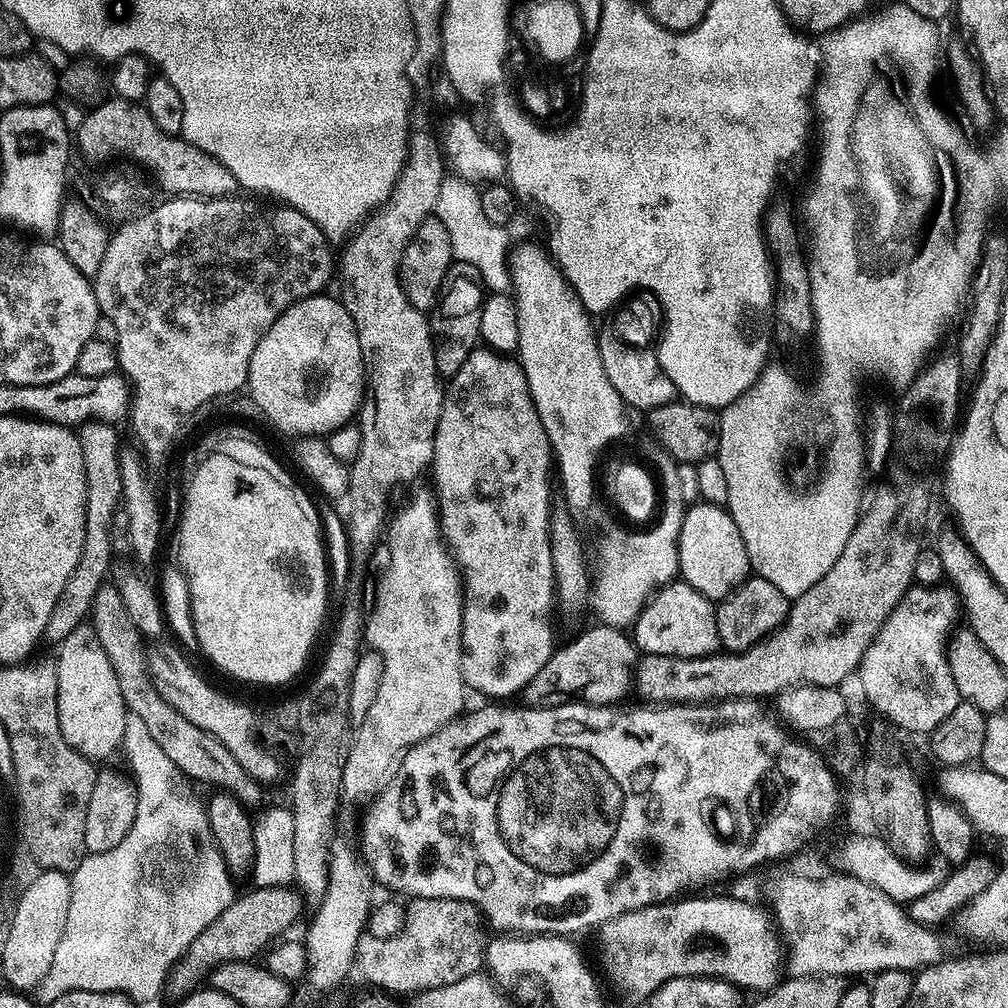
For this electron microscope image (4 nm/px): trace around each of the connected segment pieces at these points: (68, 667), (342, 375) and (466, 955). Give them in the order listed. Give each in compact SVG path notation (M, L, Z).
M85 622L75 627L74 630L67 635L67 638L59 643L58 648L60 648L58 654L56 653L56 669L58 670L58 720L59 725L62 727L62 736L65 738L68 745L74 747L74 749L82 753L84 757L93 762L101 762L100 760L108 757L110 754L114 753L115 750L117 753L117 750L123 745L125 734L127 708L124 700L122 700L122 693L120 693L114 670L112 665L110 665L110 660L108 660L108 656L106 656L106 652L104 652L104 648L102 648L100 640L98 640L98 636L91 623Z
M328 294L319 296L307 296L305 300L299 300L294 306L290 306L279 318L274 322L274 326L270 326L270 330L266 330L266 334L258 342L258 346L254 346L254 354L250 358L250 370L248 371L247 391L252 391L252 400L260 407L260 412L273 424L276 428L281 428L284 432L289 432L289 437L299 438L302 436L319 436L323 437L329 432L333 432L338 426L349 423L359 413L360 405L366 395L366 381L364 379L364 363L362 362L362 354L358 346L358 334L354 330L354 322L350 318L348 311L344 309L343 303L339 299L331 300Z
M421 896L409 899L404 910L404 930L394 934L394 938L374 938L367 934L358 938L355 971L357 973L360 971L364 975L364 980L368 983L365 985L383 988L385 992L393 994L401 994L400 992L419 994L426 990L450 986L450 982L458 982L481 971L485 949L478 926L481 922L480 910L465 900Z

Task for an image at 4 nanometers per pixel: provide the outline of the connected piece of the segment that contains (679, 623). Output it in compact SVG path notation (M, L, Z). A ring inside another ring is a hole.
M683 582L663 585L640 609L634 621L635 628L634 643L637 649L650 656L698 658L711 656L720 648L716 604L694 590L694 586Z

